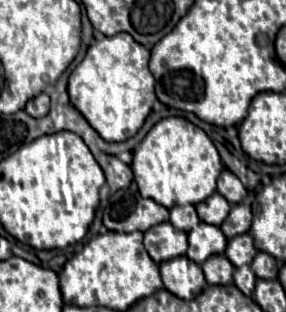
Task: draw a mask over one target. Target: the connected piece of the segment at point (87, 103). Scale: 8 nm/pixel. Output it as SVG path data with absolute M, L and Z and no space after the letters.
M129 33L99 37L87 51L85 59L69 75L71 105L87 119L87 123L111 143L133 137L151 113L155 97L155 79L147 67L149 49L139 45Z

